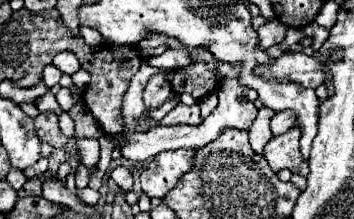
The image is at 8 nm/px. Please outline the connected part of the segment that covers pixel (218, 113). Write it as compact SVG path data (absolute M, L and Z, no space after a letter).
M229 80L221 86L221 90L217 92L219 96L219 104L217 108L197 126L191 124L177 124L177 126L155 126L147 132L135 132L131 134L127 140L123 140L123 136L113 136L115 146L121 150L121 154L127 160L149 160L165 150L179 150L179 148L187 148L187 150L197 150L203 148L205 144L213 142L223 130L227 128L239 128L239 130L249 130L253 120L257 118L257 108L253 106L251 100L247 100L247 86L239 84L239 80Z

